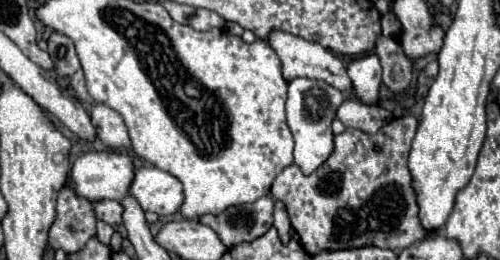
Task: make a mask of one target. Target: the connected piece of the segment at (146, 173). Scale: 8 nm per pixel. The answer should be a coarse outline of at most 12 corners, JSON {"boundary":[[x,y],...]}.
{"boundary":[[155,166],[137,170],[131,194],[143,210],[173,216],[181,180]]}

